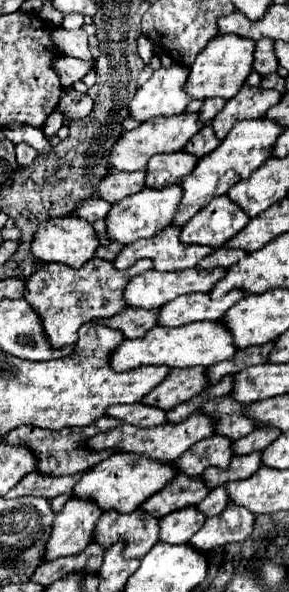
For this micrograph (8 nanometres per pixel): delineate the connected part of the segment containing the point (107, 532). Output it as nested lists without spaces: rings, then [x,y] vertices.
[[[103,512],[97,520],[97,528],[93,530],[93,542],[109,548],[115,542],[125,542],[123,558],[143,558],[159,540],[157,530],[159,520],[153,516],[145,516],[143,512]]]

